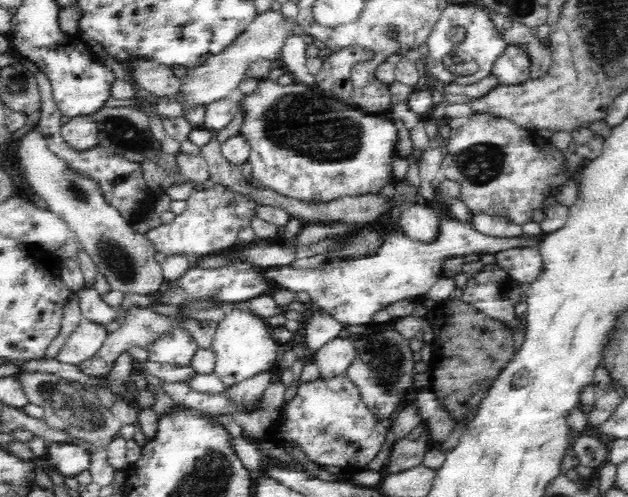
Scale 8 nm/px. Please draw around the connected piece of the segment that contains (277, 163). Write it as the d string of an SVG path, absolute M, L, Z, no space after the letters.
M269 78L259 82L257 92L243 100L243 108L242 138L251 147L247 161L252 165L253 179L265 188L305 202L331 202L343 196L380 194L387 184L393 183L391 162L398 156L394 154L397 127L391 118L367 114L349 102L327 97L314 85L293 82L279 86Z

